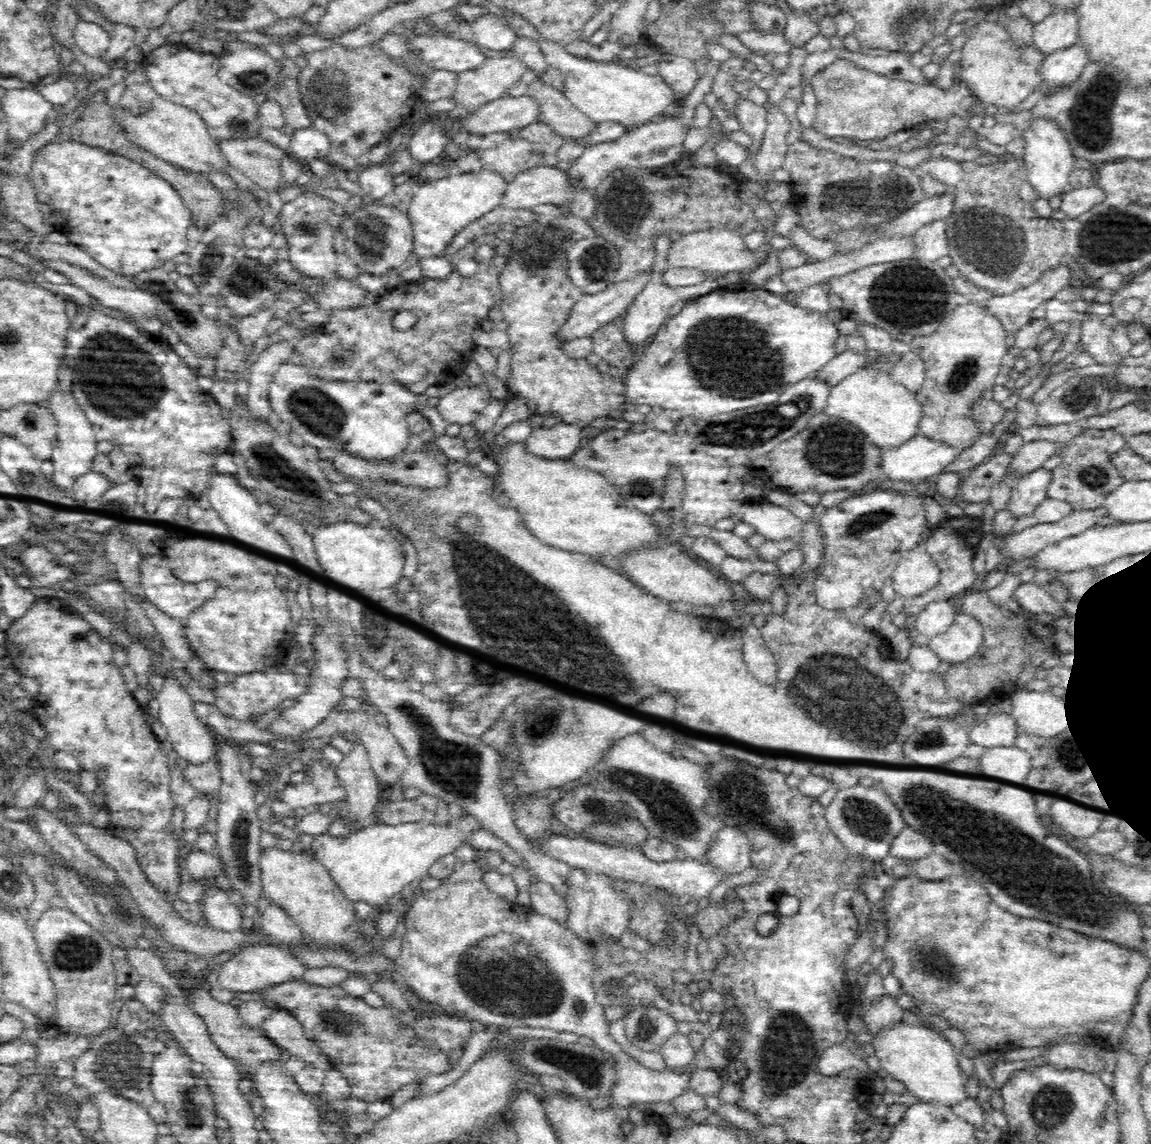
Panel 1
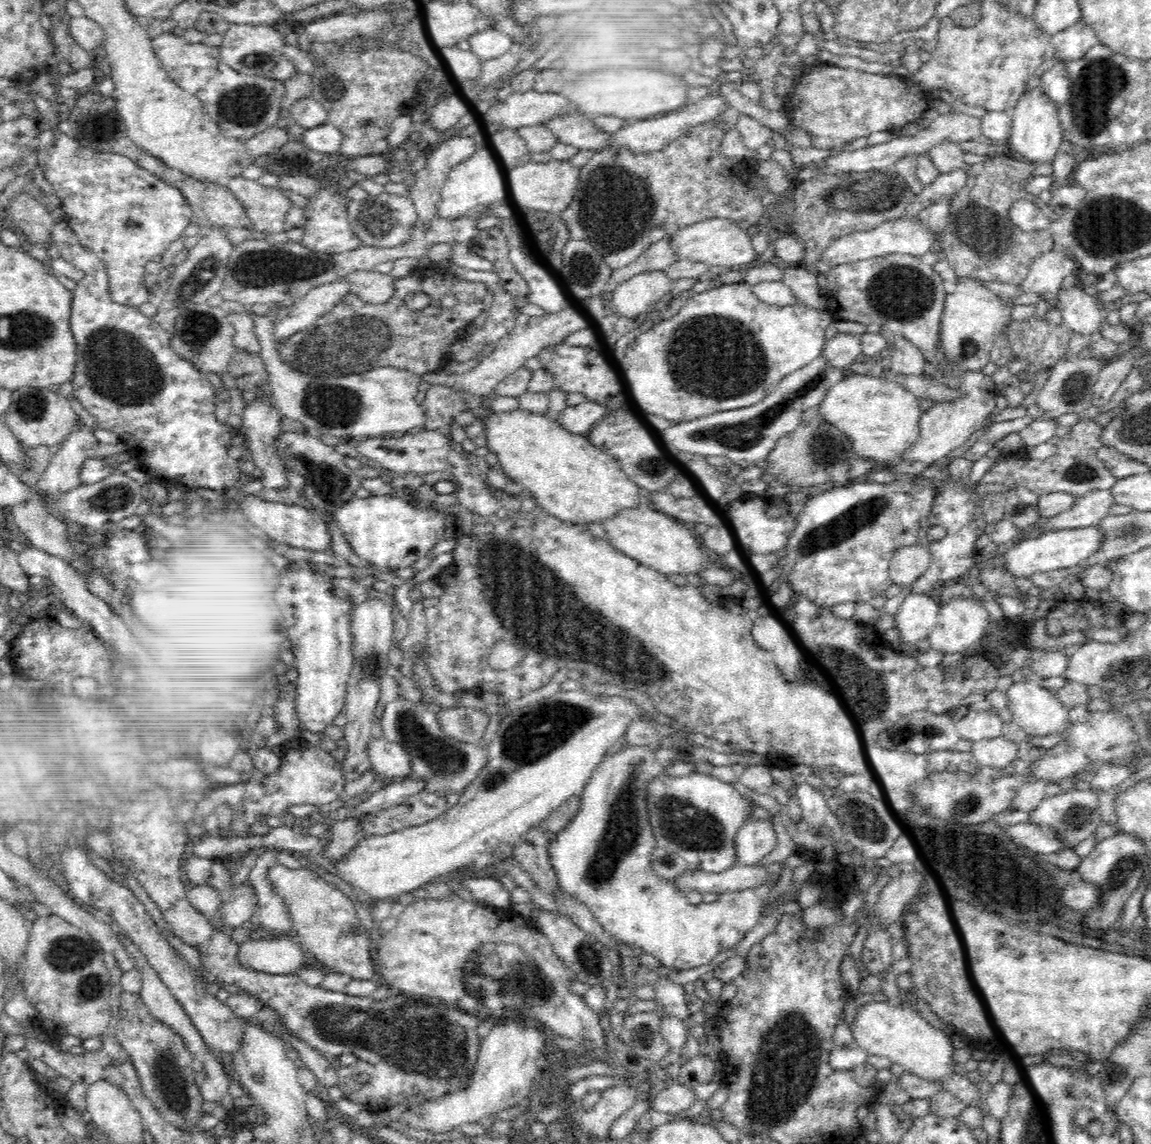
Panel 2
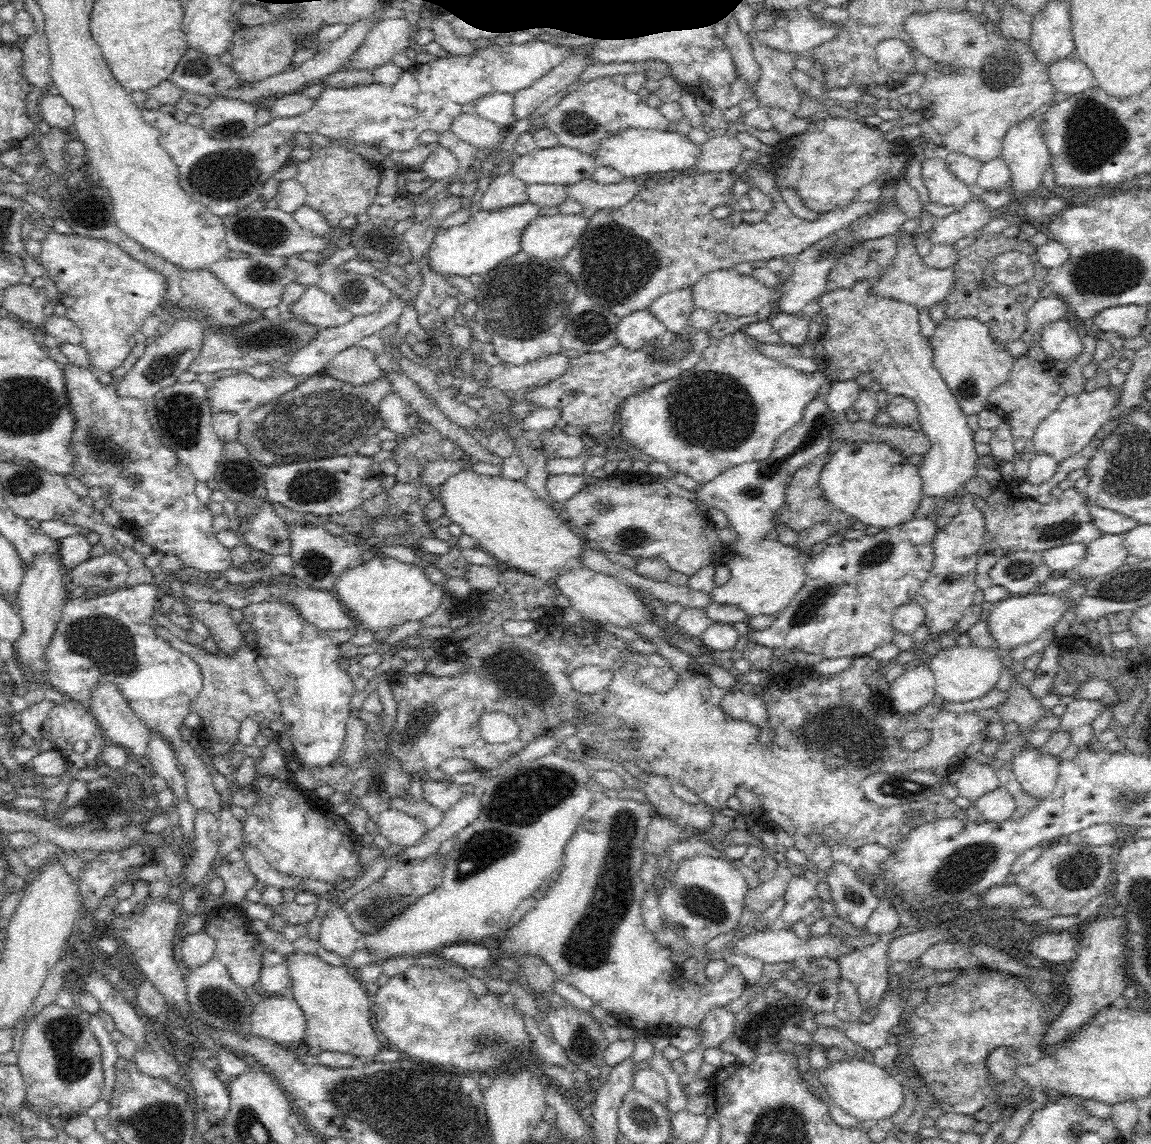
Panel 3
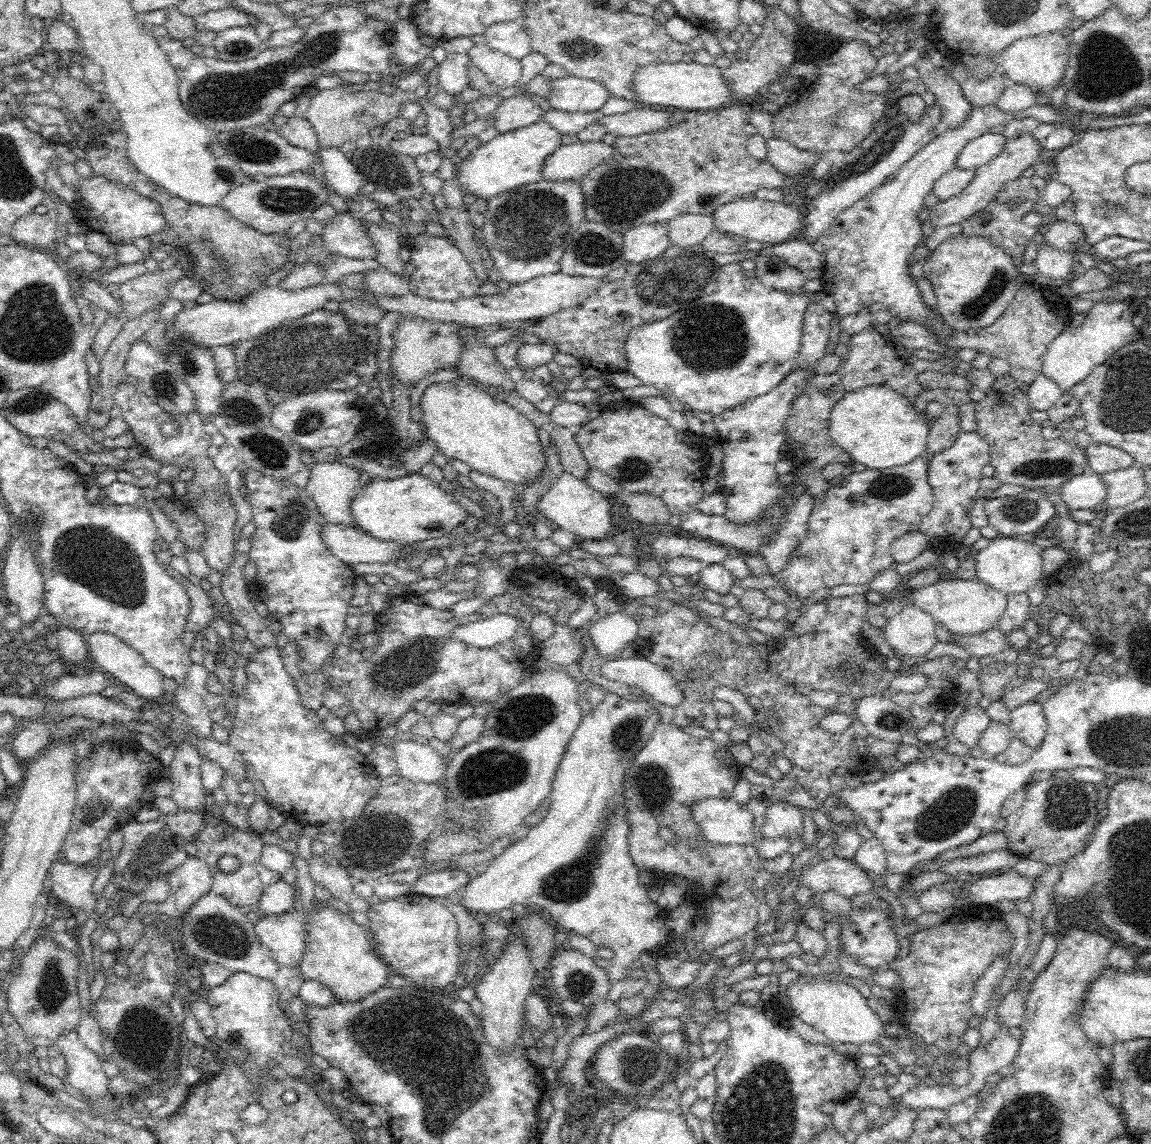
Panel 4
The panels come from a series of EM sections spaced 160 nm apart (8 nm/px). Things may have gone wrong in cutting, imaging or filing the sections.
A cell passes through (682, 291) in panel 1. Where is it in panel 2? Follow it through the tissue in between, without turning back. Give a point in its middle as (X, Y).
(639, 296)

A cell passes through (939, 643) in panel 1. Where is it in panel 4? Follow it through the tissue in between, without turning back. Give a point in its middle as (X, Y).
(967, 608)

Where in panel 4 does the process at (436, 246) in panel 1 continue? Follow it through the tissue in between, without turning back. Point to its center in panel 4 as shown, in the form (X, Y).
(509, 161)

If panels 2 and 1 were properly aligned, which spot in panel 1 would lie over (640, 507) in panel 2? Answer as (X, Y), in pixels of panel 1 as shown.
(624, 523)

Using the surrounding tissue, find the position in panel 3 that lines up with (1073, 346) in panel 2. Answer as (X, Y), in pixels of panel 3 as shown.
(1070, 403)

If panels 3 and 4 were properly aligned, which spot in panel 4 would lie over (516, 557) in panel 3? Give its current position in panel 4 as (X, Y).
(521, 489)

